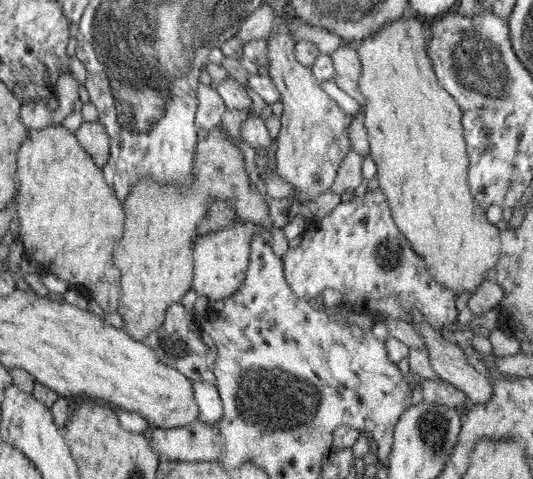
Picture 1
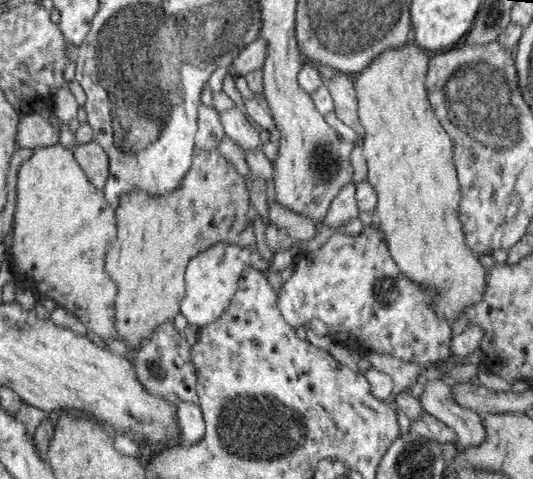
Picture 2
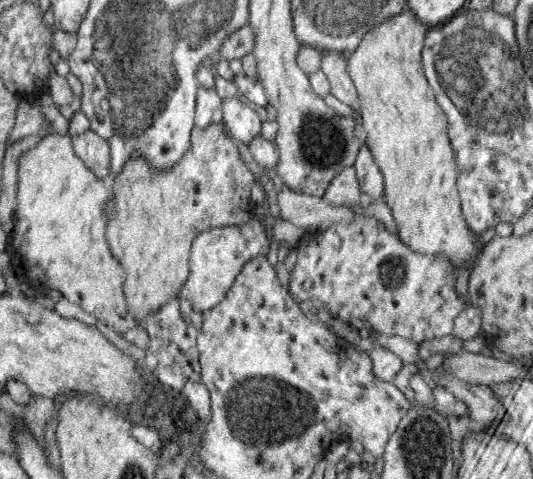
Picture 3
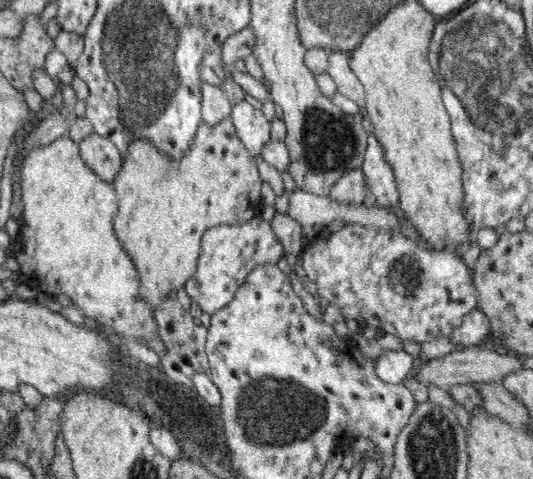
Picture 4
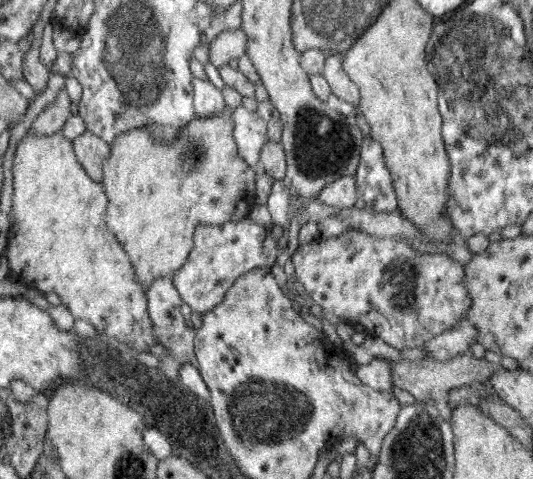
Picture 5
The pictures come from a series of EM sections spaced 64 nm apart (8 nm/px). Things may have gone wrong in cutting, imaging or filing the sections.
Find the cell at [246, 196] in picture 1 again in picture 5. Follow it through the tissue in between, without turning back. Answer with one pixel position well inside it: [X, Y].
[158, 193]

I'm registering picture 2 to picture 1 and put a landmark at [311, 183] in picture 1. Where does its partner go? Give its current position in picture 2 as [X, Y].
[306, 213]

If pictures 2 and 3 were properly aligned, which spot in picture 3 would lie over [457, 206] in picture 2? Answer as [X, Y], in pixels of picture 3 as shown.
[458, 180]

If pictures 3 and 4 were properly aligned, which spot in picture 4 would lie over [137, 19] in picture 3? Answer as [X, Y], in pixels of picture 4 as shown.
[141, 21]

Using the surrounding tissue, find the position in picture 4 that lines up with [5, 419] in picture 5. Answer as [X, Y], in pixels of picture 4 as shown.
[16, 423]

